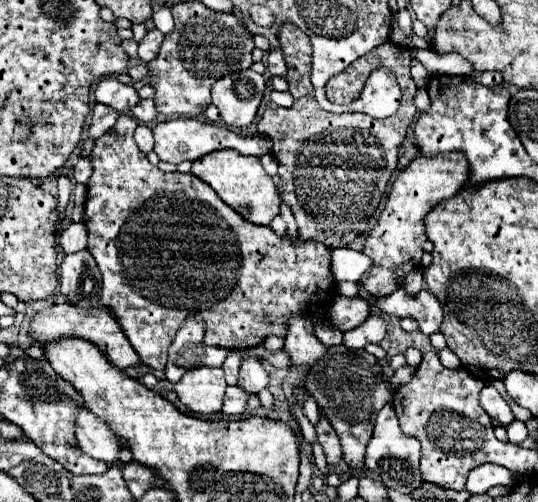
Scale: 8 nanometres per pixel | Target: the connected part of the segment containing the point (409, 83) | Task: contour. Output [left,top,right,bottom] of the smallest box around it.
[258,23,418,249]

